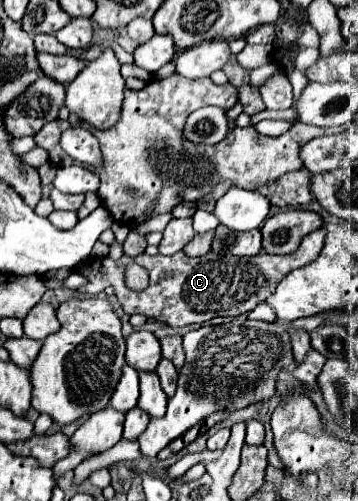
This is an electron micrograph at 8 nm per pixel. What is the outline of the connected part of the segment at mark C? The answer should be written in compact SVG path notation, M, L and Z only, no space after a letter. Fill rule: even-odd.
M317 229L303 237L299 249L289 255L269 255L257 253L253 257L217 257L217 253L207 253L203 257L187 257L183 251L171 257L155 255L149 257L147 253L139 257L123 255L121 261L105 259L89 259L87 265L79 267L77 271L83 273L89 283L79 287L81 293L101 293L107 285L117 289L117 299L125 313L141 313L145 317L155 317L171 327L185 327L185 325L201 325L219 315L241 315L255 309L259 303L269 299L275 293L279 281L291 273L293 269L309 265L319 251L323 249L325 229ZM129 263L137 263L149 271L149 287L143 291L133 291L125 285L125 267Z

